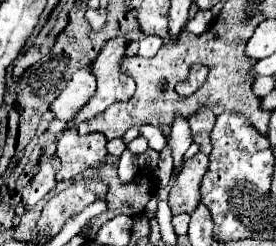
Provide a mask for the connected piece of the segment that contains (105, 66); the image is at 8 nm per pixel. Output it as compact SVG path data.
M118 36L106 42L102 52L98 54L96 62L92 64L92 72L98 78L98 90L94 98L84 106L84 110L68 122L68 128L78 126L78 122L84 122L92 118L94 114L100 114L100 110L106 110L114 102L122 102L126 98L132 98L136 84L130 74L122 70L122 60L126 58L128 40Z

